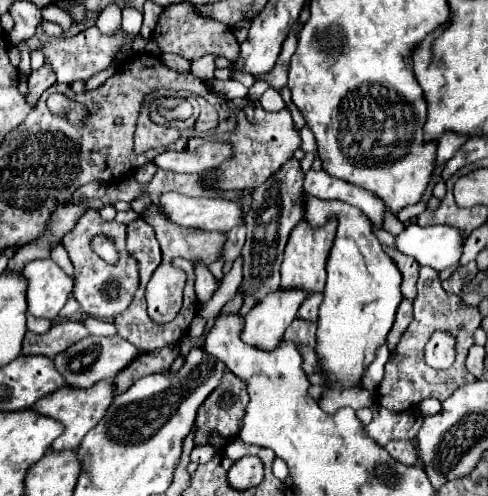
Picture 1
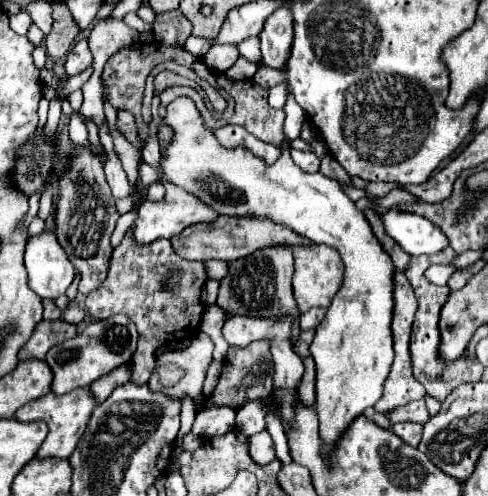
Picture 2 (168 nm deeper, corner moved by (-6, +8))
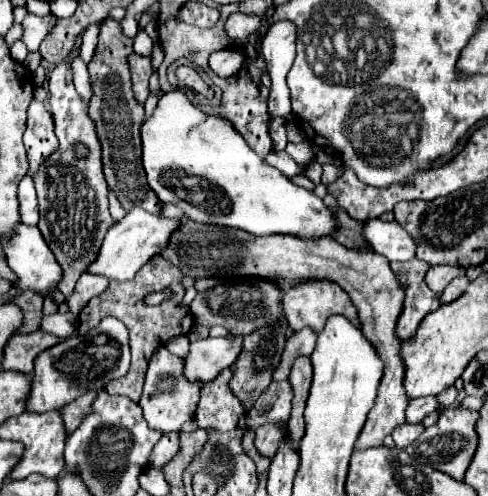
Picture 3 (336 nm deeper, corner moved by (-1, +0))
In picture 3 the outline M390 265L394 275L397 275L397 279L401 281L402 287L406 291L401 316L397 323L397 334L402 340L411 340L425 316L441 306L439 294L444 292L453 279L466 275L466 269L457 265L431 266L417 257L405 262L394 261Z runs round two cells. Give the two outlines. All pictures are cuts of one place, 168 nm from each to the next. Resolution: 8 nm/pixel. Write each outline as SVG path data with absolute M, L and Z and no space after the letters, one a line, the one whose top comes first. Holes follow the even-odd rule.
M416 257L405 262L394 261L390 265L406 291L397 334L402 340L411 340L425 316L437 310L442 302L439 294L427 286L425 276L431 268L429 263Z
M435 265L429 268L425 276L427 286L435 293L443 293L453 279L466 275L466 269L457 265Z

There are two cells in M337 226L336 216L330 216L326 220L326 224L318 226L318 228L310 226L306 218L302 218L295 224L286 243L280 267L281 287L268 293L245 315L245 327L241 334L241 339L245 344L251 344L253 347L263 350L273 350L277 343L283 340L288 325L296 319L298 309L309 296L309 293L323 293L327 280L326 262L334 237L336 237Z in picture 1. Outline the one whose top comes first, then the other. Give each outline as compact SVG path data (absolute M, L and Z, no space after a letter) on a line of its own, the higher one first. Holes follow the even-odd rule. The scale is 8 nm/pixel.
M330 216L326 224L314 228L306 221L306 218L299 220L289 235L286 243L283 262L280 267L281 288L301 288L307 293L323 293L326 285L327 273L325 270L327 258L331 250L338 219L336 216Z
M278 287L268 293L245 315L245 327L241 334L243 342L263 350L276 348L307 296L309 293L301 288Z

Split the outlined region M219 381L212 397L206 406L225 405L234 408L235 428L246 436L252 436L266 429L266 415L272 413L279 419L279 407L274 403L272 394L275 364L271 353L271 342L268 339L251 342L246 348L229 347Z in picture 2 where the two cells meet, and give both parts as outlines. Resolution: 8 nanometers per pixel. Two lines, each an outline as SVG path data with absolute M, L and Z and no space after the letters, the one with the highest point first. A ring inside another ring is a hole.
M268 339L251 342L246 348L229 347L219 381L212 397L206 401L206 406L225 405L239 409L246 402L270 397L273 389L275 364L271 353L271 342Z
M272 395L265 399L255 399L246 402L246 404L242 405L236 411L235 428L250 437L266 429L267 422L265 419L269 413L281 419L279 407L274 403Z

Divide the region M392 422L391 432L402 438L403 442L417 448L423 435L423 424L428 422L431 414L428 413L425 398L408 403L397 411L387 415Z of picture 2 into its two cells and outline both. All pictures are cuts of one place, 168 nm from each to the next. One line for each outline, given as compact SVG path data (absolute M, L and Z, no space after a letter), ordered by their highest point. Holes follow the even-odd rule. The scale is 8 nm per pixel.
M425 398L415 400L414 403L408 403L405 407L400 407L397 411L389 412L387 415L389 420L393 423L398 422L419 422L425 424L431 417L428 413Z
M398 422L393 423L391 432L402 438L403 442L417 448L423 435L423 424L419 422Z

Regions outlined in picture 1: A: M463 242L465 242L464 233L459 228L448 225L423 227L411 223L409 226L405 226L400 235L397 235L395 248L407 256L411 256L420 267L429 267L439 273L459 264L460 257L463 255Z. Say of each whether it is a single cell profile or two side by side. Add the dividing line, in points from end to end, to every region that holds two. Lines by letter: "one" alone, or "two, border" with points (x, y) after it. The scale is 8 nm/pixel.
A: one

